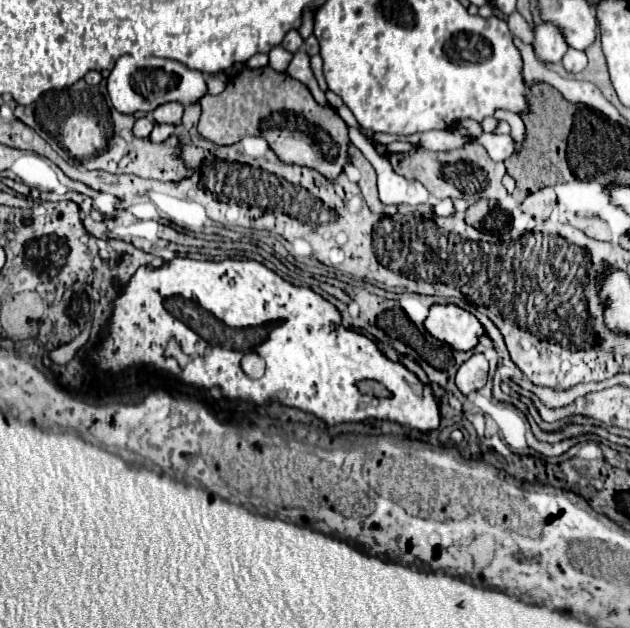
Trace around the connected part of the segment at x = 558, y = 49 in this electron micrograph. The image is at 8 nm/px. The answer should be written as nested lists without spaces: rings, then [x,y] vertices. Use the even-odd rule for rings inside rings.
[[[536,24],[534,50],[540,62],[560,62],[560,58],[568,50],[564,32],[560,32],[560,28],[556,28],[554,24]]]

